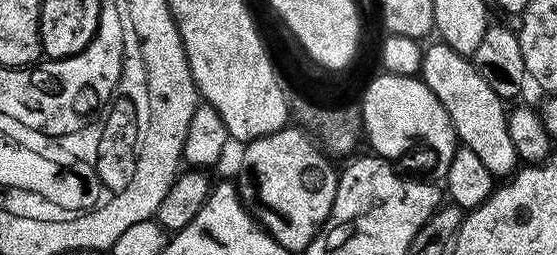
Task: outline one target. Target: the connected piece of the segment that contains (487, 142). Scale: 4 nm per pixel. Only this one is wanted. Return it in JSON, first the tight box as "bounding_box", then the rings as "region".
{"bounding_box":[421,41,520,179],"region":[[[442,41],[435,42],[424,50],[421,79],[449,113],[457,140],[481,158],[494,179],[509,178],[517,170],[520,158],[510,138],[505,102],[483,80],[471,58]]]}

